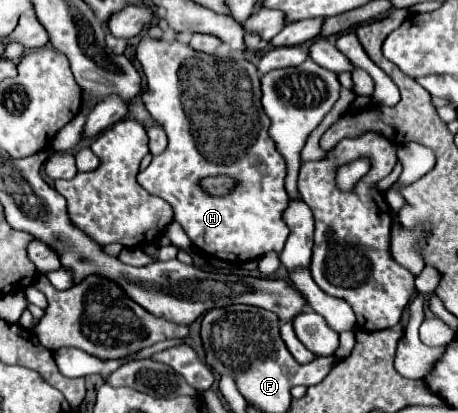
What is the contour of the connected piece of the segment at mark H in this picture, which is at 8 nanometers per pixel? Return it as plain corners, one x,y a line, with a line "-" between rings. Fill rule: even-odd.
143,37
137,45
137,61
147,77
147,89
141,99
151,117
161,123
169,137
169,145
161,155
155,155
151,165
137,175
141,187
151,195
157,195
171,203
175,221
187,231
197,249
209,257
221,259
221,255
233,257
233,261
245,263
259,259
269,251
283,251
289,237
289,229
283,221
283,211
289,205
285,191
287,163
275,149
275,141
269,135
269,117
261,107
261,83
257,67
247,59
223,61
213,55
195,53
181,39
151,39
-
209,175
231,175
239,179
237,191
225,197
211,197
199,189
199,179

